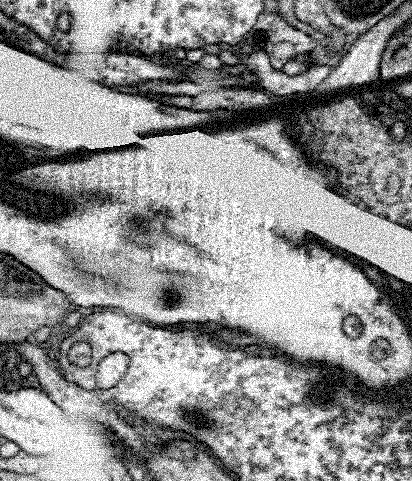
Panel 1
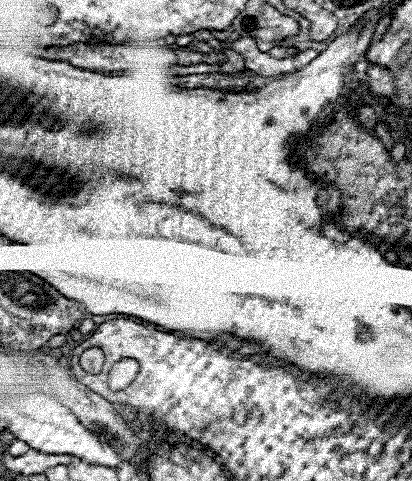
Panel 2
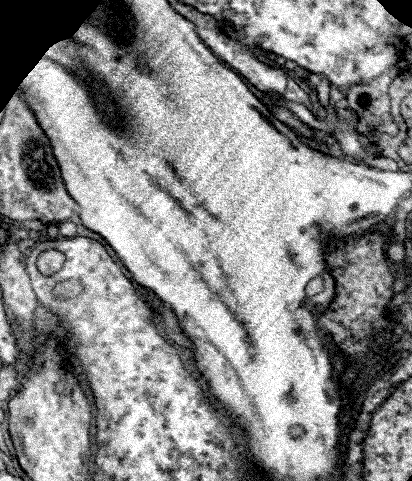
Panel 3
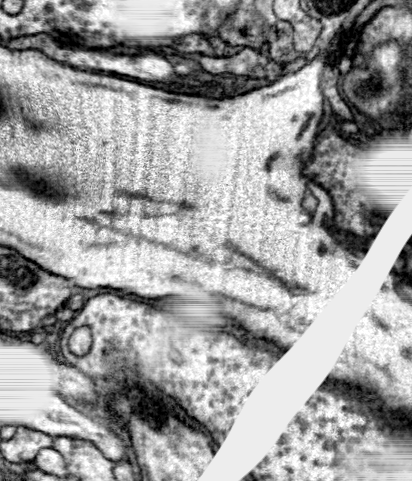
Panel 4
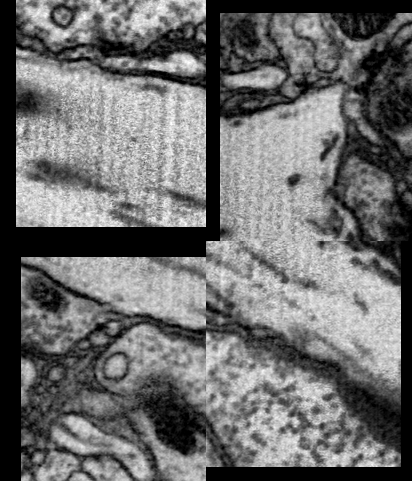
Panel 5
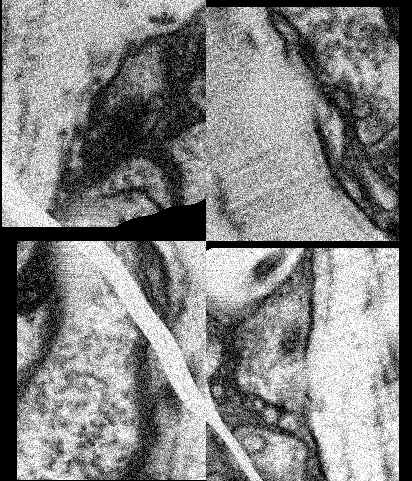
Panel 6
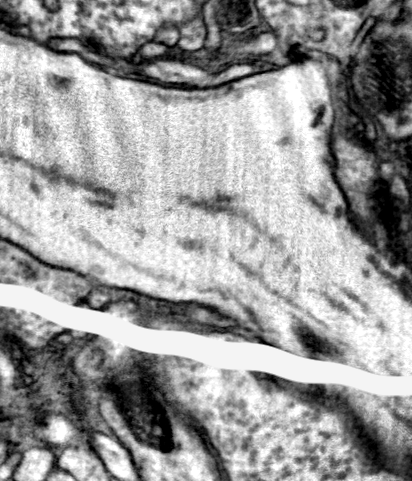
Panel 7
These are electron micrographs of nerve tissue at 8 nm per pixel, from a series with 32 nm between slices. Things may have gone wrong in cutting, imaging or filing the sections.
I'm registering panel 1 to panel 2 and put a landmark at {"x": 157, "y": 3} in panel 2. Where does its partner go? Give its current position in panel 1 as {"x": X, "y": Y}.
{"x": 167, "y": 15}

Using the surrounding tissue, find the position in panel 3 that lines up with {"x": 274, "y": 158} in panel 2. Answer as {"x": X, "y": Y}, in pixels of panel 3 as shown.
{"x": 302, "y": 225}

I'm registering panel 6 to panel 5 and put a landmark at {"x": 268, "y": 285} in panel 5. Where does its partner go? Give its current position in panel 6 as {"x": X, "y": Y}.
{"x": 6, "y": 66}

